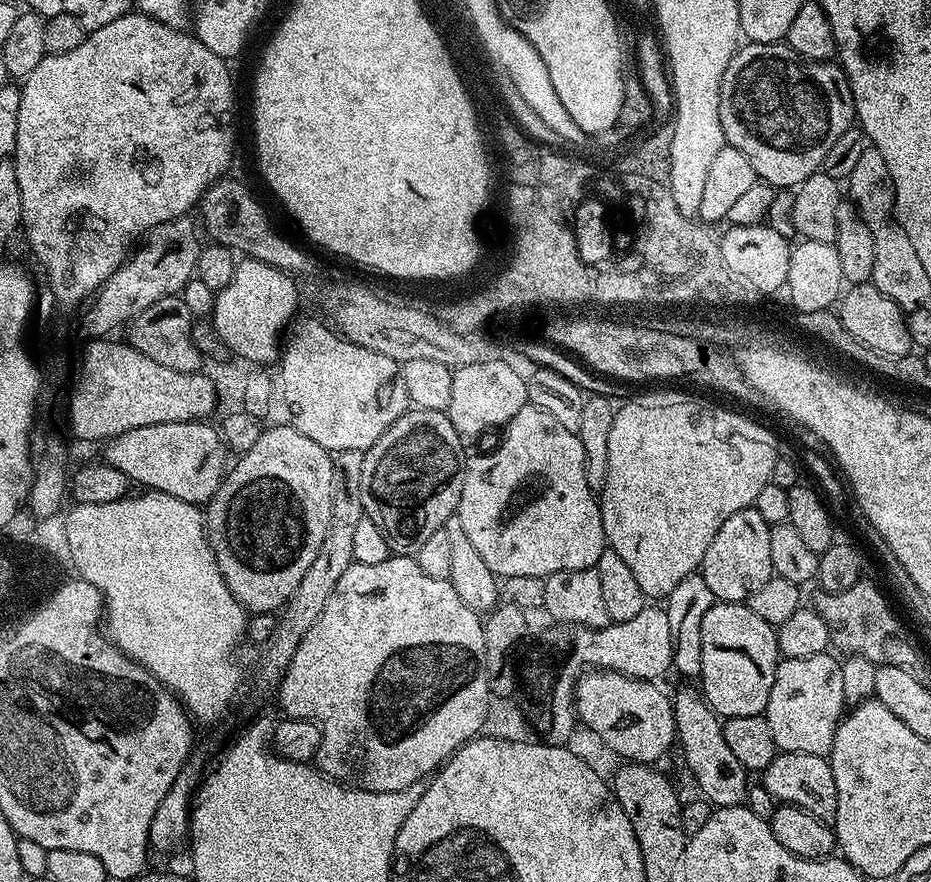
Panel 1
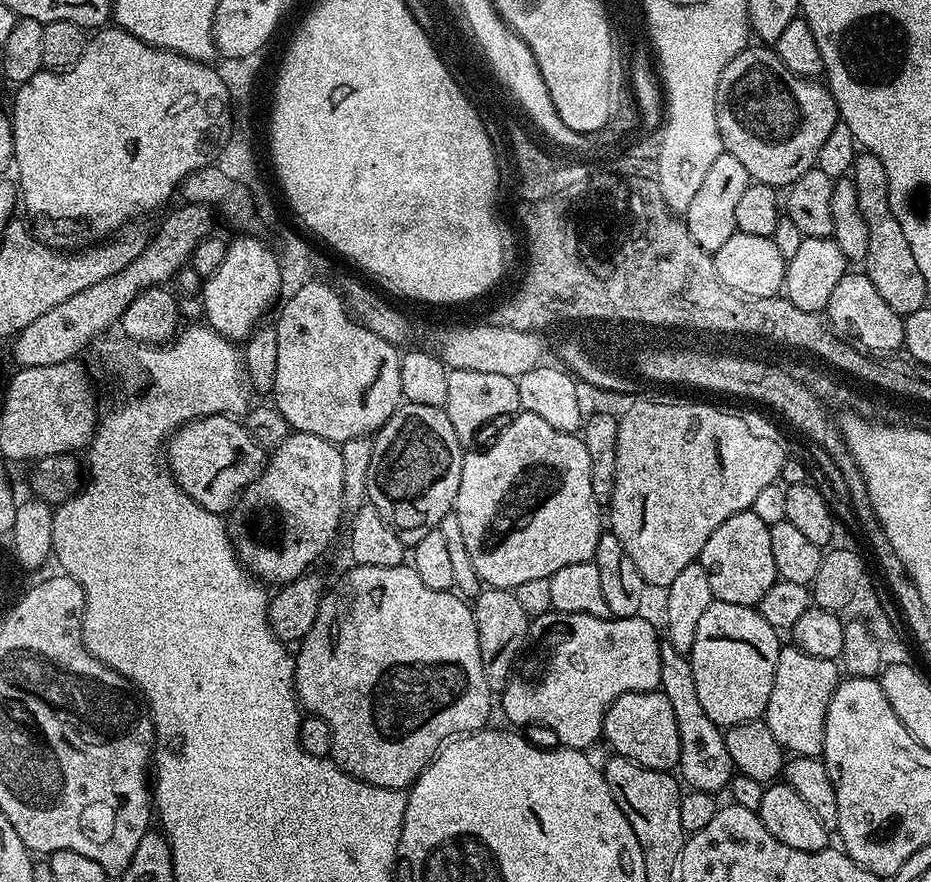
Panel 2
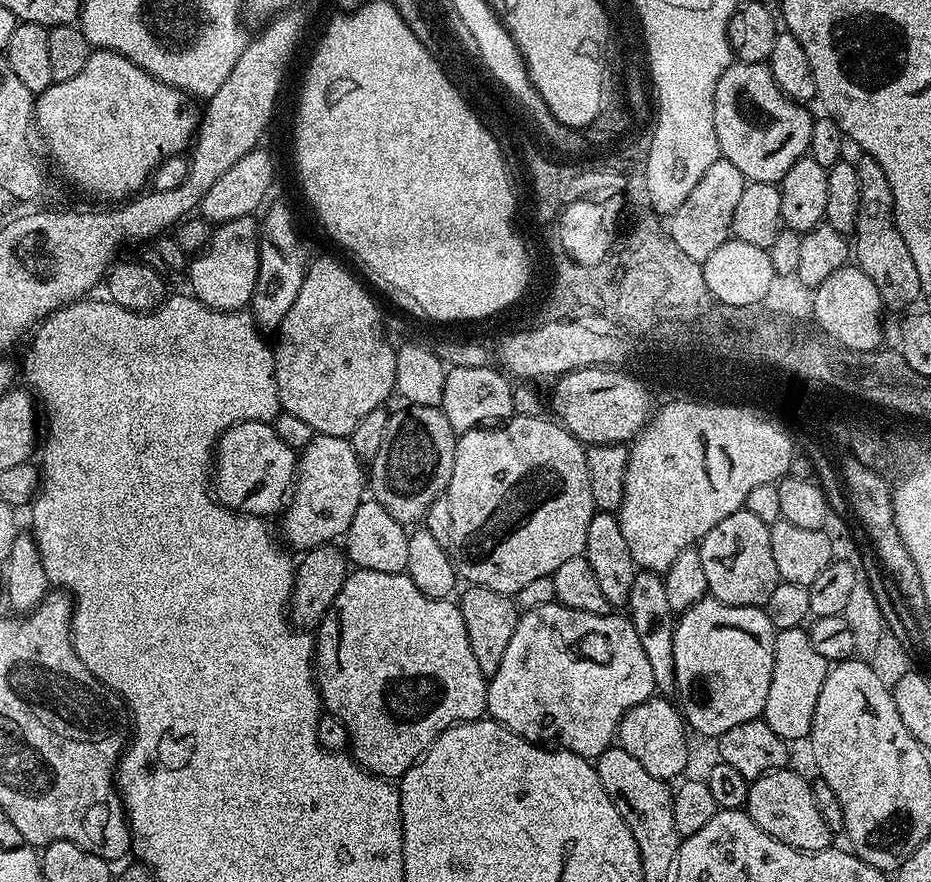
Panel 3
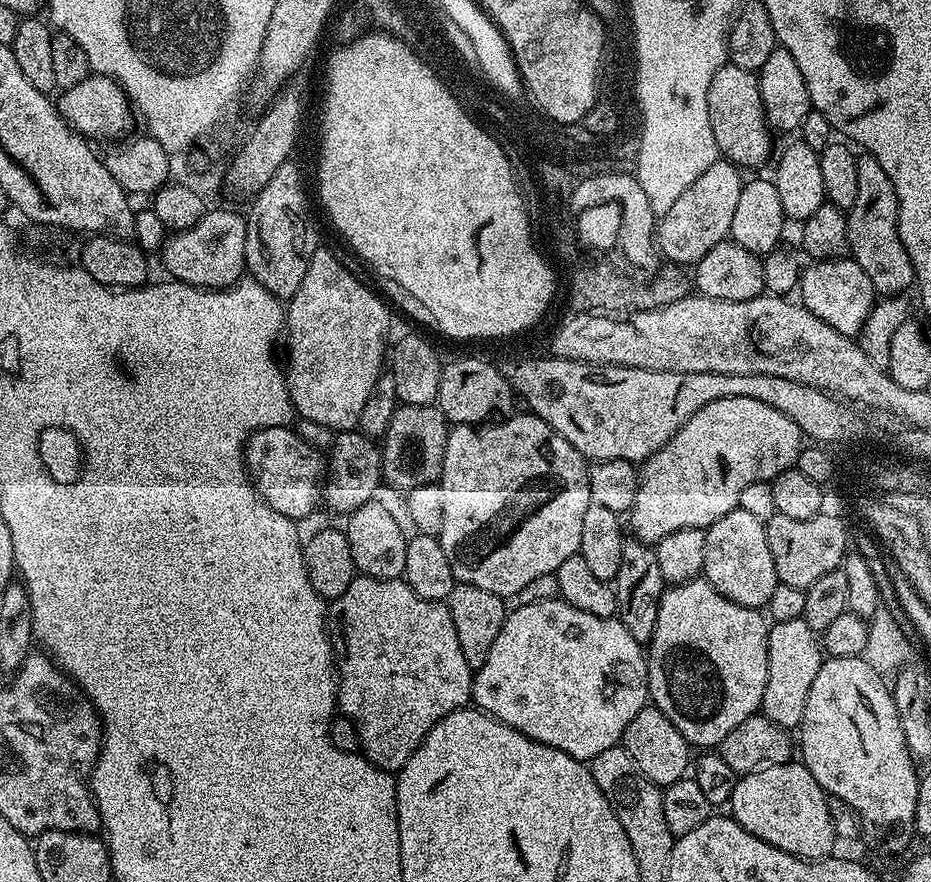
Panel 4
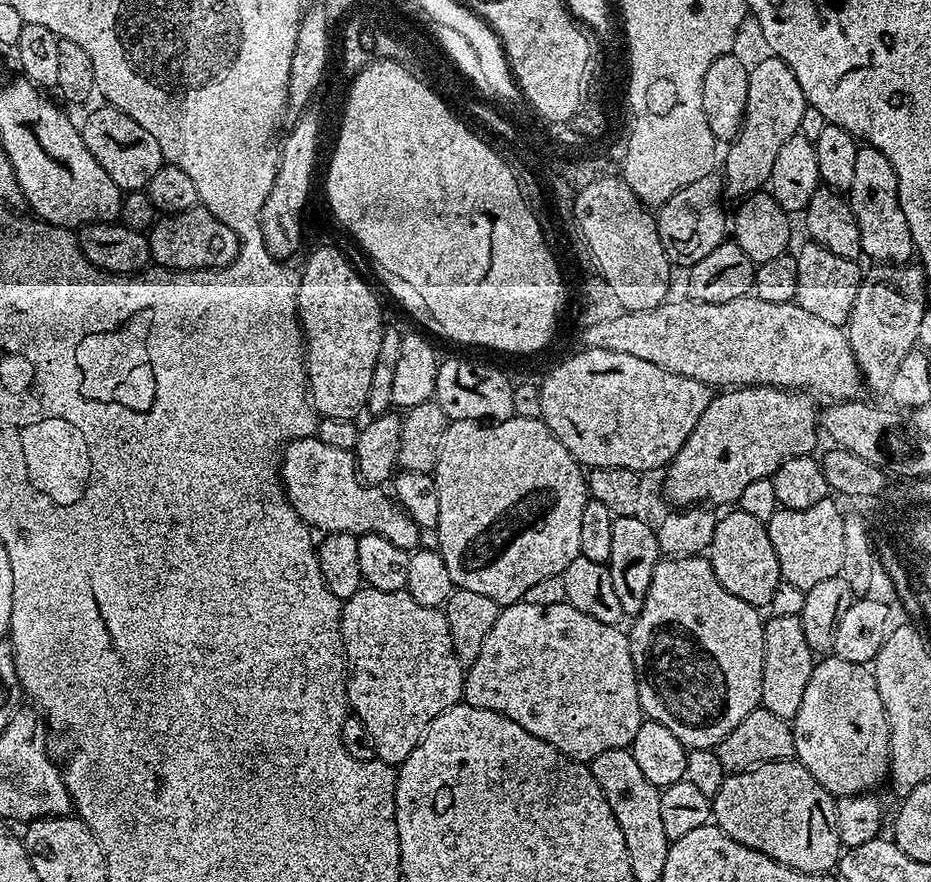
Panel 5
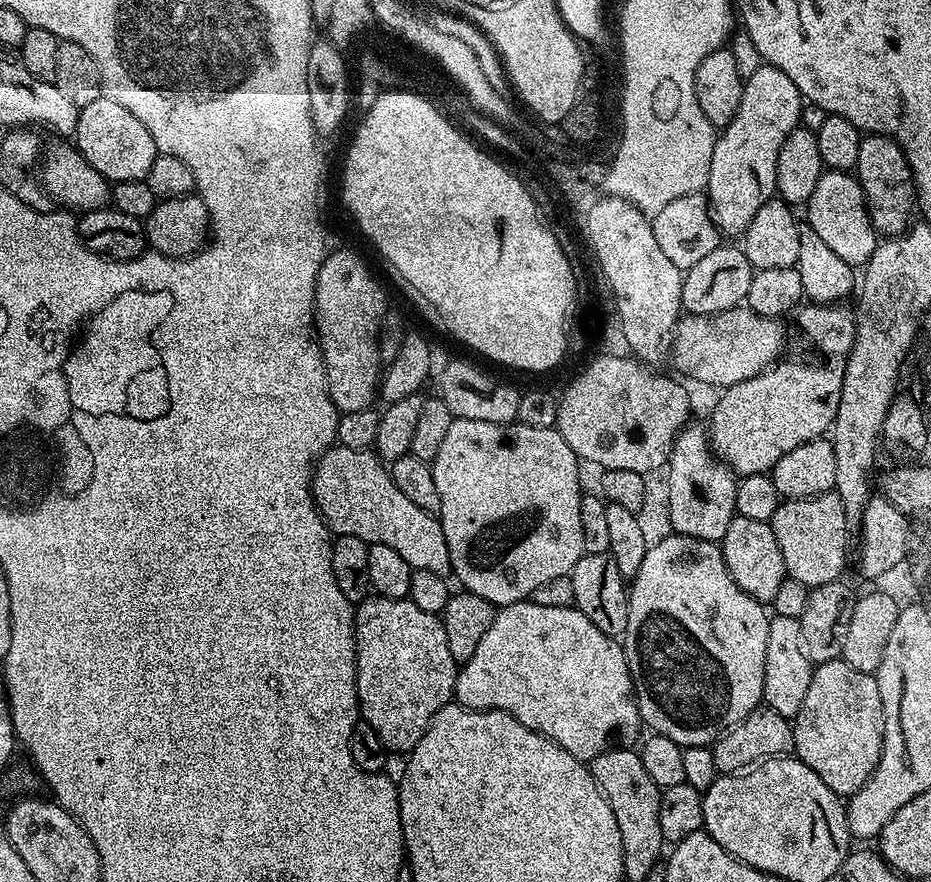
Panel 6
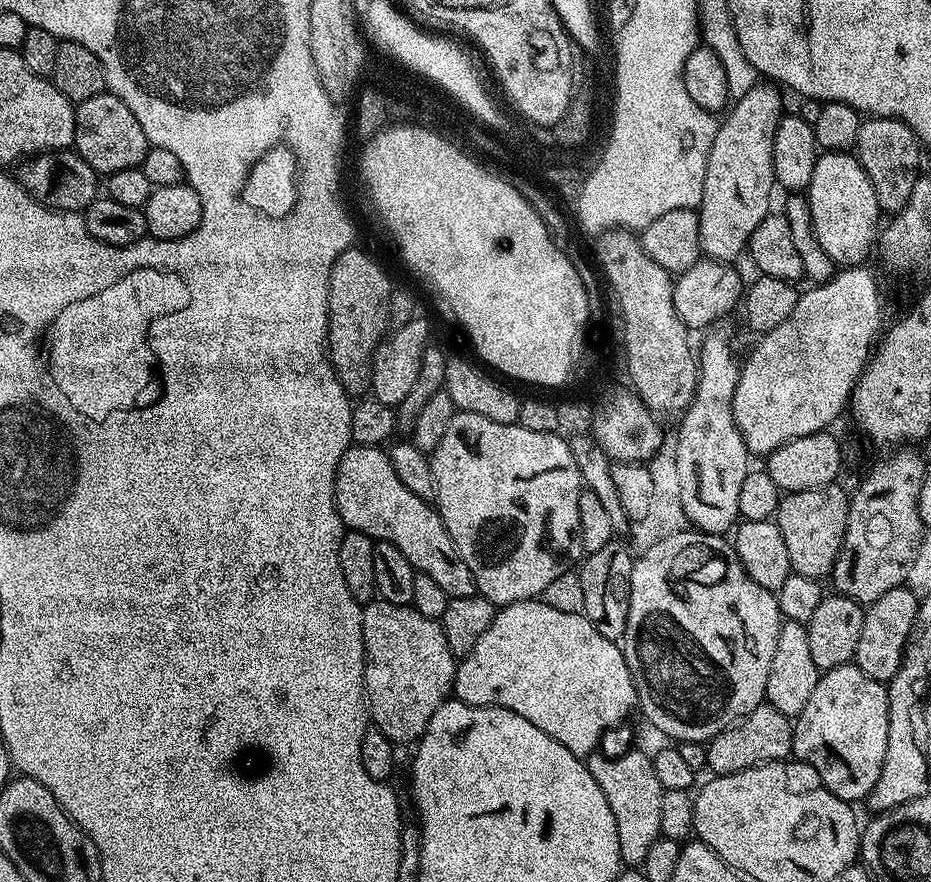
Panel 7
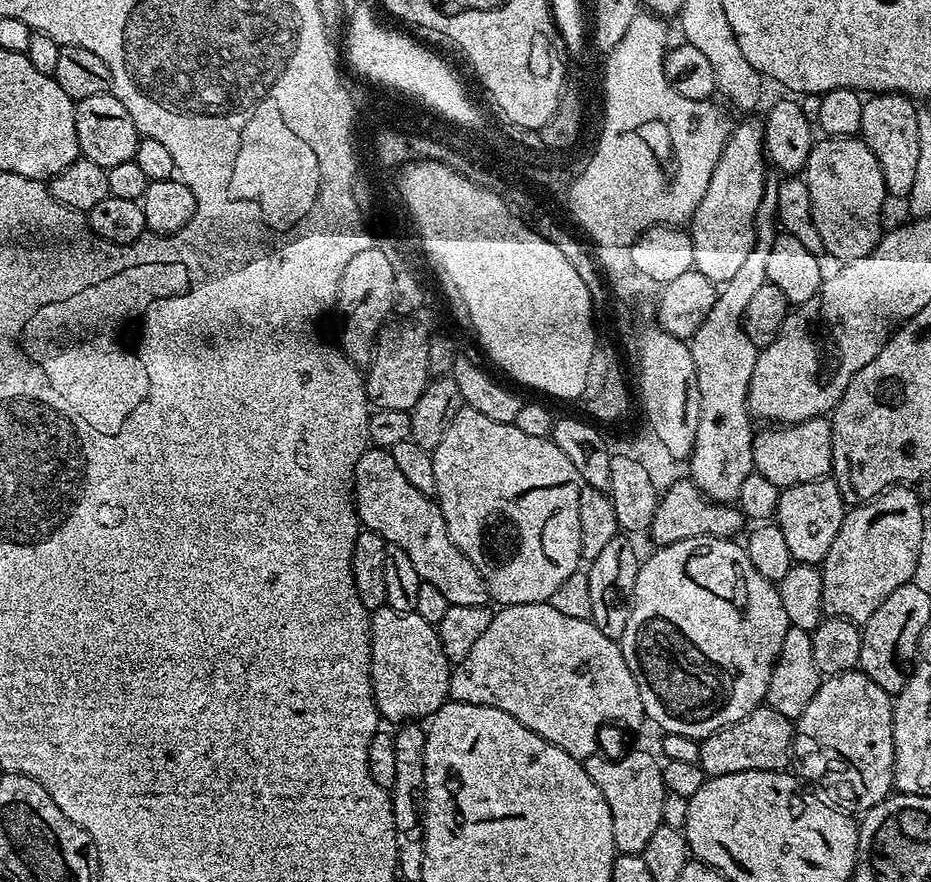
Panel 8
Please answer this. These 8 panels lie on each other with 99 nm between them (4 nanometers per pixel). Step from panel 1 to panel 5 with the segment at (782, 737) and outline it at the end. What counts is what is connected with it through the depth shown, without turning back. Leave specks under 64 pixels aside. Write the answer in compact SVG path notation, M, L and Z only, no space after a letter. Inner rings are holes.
M773 616L764 620L764 661L762 662L762 690L760 704L778 714L778 718L791 722L802 706L802 694L814 663L812 647L802 634L802 622L799 616Z

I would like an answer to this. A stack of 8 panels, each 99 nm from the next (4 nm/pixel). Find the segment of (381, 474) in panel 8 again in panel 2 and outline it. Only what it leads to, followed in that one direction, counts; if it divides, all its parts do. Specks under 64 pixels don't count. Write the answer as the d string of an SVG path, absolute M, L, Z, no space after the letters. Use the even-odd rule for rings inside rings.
M231 415L203 416L201 420L192 420L177 428L166 441L166 463L168 471L172 474L175 487L181 488L198 506L202 506L206 512L213 514L231 513L239 499L244 494L244 489L255 482L256 477L264 470L266 463L265 449L259 448L254 438L248 433L247 427L240 424L239 419Z

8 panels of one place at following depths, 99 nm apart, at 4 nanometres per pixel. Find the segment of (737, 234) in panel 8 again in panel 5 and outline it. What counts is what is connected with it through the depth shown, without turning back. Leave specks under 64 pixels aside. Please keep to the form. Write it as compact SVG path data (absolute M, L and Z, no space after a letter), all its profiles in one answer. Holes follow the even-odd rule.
M765 55L765 60L760 60L756 65L751 65L748 73L748 105L744 111L744 125L740 128L740 134L727 145L728 157L724 160L724 172L722 179L727 191L743 198L753 192L761 191L767 185L770 178L770 170L774 170L774 158L778 158L778 150L782 150L785 142L797 135L802 122L802 114L806 107L806 101L802 94L802 86L798 86L798 78L794 78L794 70L786 66L776 56Z

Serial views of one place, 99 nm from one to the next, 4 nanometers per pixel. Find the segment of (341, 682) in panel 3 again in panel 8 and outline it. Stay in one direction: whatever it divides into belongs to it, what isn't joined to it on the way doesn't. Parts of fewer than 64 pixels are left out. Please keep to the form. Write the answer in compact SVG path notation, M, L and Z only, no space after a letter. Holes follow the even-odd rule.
M387 606L375 609L370 619L372 621L372 693L381 717L385 721L393 720L393 725L396 726L431 718L449 699L448 687L452 681L453 669L453 665L442 650L436 625L426 622L426 618L422 618L416 612L399 612Z

